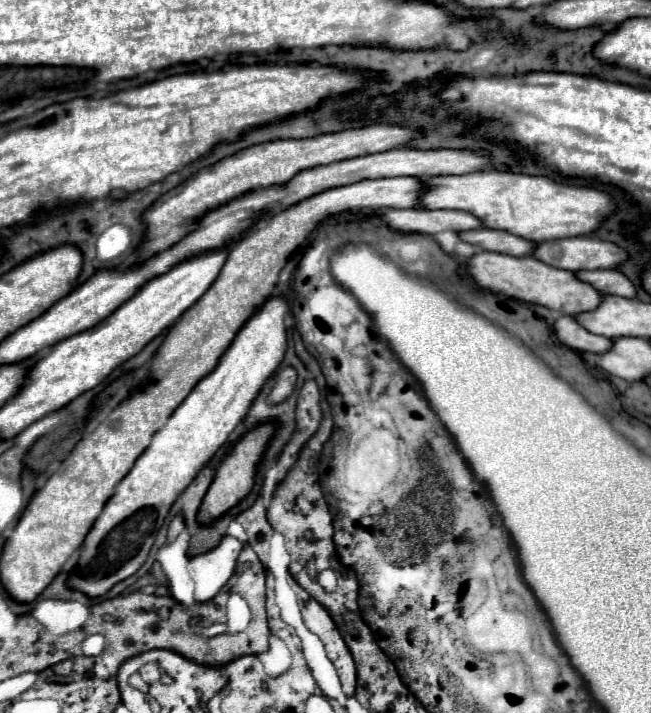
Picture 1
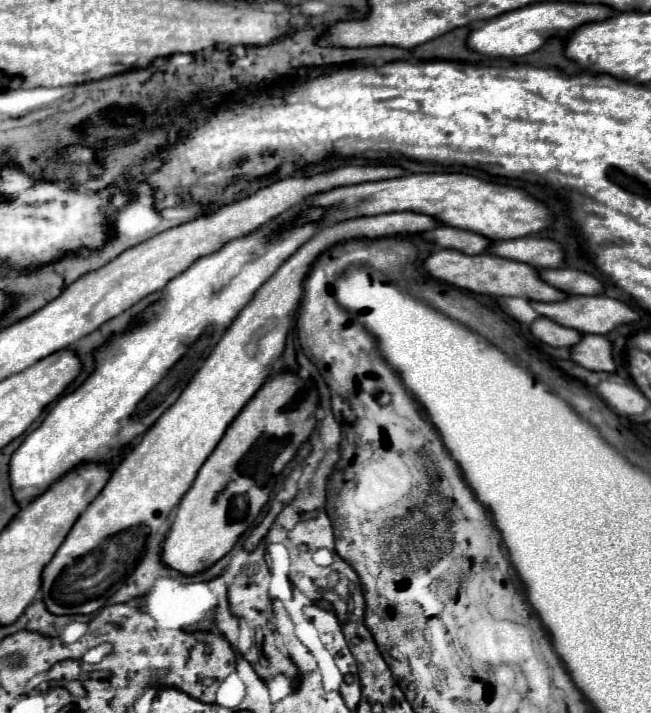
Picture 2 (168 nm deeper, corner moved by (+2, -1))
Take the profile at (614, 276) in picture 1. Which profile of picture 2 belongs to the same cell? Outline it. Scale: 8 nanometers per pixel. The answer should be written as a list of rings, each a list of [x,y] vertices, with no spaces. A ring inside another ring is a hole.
[[[549,268],[549,270],[537,270],[537,272],[539,272],[539,278],[543,278],[547,284],[551,284],[553,288],[565,294],[601,294],[603,292],[601,282],[581,270]]]

